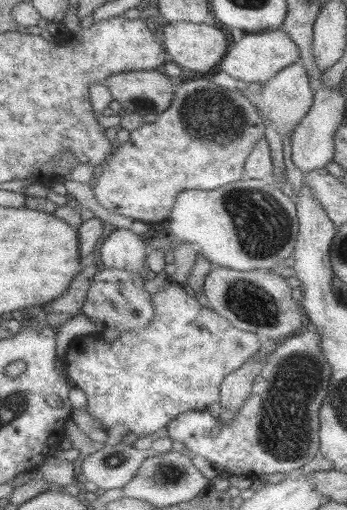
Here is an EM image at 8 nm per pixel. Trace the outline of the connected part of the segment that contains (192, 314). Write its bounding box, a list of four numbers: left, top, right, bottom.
[63,279,263,436]

